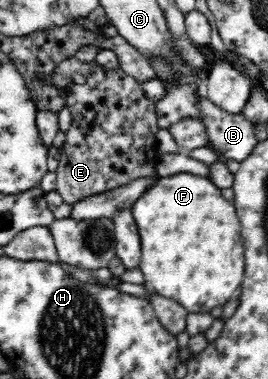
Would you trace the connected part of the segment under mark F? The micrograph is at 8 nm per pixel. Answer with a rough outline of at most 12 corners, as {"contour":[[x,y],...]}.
{"contour":[[213,181],[132,209],[148,290],[188,313],[239,294],[240,220]]}

